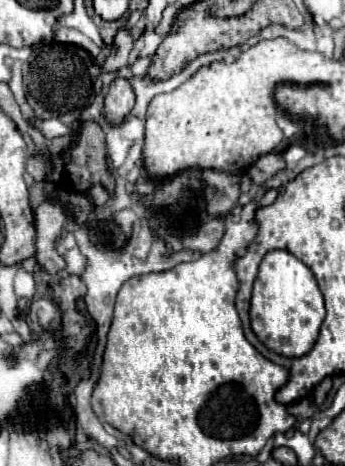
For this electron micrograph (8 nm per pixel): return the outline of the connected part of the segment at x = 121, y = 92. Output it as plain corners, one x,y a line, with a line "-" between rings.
117,76
105,96
105,118
113,124
123,122
123,118
133,110
135,104
135,92
127,78

